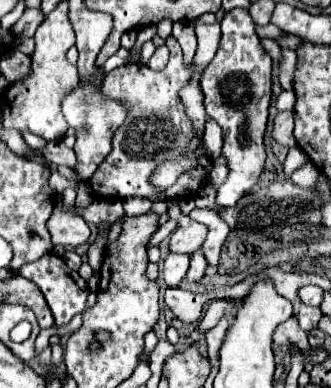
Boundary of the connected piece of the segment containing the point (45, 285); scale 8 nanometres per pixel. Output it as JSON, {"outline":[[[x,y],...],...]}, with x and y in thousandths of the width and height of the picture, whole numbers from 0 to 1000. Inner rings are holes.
{"outline":[[[136,657],[124,673],[112,673],[106,683],[69,683],[51,709],[69,709],[76,719],[94,719],[136,760],[142,781],[148,781],[148,796],[160,802],[160,817],[166,817],[166,838],[184,843],[184,838],[202,838],[227,812],[251,807],[257,802],[257,786],[263,786],[263,760],[269,760],[269,745],[263,745],[263,729],[257,719],[239,714],[239,704],[215,698],[196,673],[172,657]]]}

